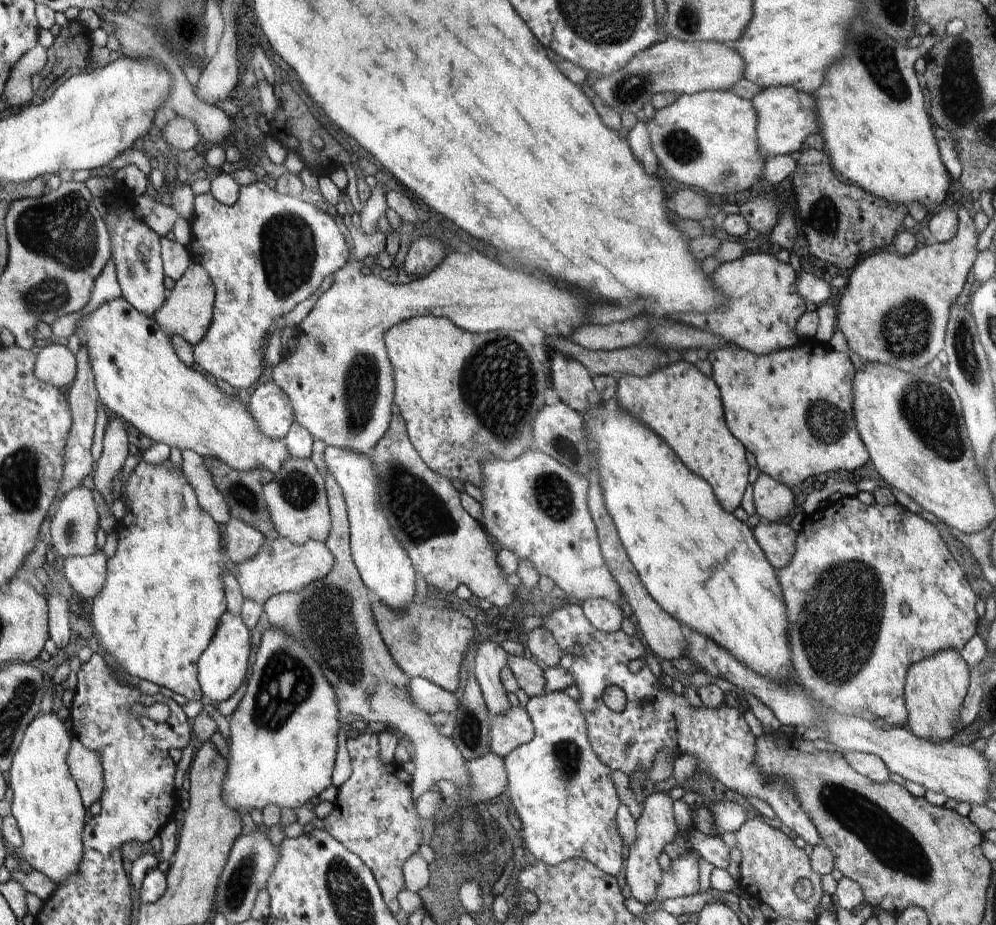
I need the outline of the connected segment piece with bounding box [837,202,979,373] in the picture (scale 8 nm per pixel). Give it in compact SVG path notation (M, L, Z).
M957 206L958 228L956 236L947 243L931 242L919 246L913 253L902 256L892 252L878 252L868 256L854 268L840 304L837 308L837 330L846 336L850 350L856 352L864 362L877 362L912 373L914 368L929 366L945 347L945 330L949 323L949 312L958 300L966 276L974 264L978 250L978 232L970 213L964 206Z

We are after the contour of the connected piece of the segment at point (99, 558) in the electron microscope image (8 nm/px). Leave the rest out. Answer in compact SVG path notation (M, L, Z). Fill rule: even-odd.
M103 551L87 557L73 556L64 559L65 577L69 580L75 594L92 602L104 588L107 579L107 556Z

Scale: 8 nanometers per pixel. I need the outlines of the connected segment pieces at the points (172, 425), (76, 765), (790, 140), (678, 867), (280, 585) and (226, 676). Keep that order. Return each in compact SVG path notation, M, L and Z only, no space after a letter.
M122 297L105 302L98 306L95 311L90 310L88 314L84 315L86 315L86 318L82 319L82 324L78 327L75 335L78 337L81 347L84 347L87 350L90 366L92 367L95 376L95 385L99 394L99 400L106 406L106 409L110 410L116 417L121 417L124 421L128 422L128 424L131 424L134 428L142 431L155 443L168 444L170 447L176 446L176 448L179 448L181 451L190 449L196 454L203 456L205 459L218 459L235 471L244 472L251 471L252 469L266 469L267 471L276 474L280 470L282 464L292 458L285 440L268 438L268 436L258 429L249 408L244 404L241 404L238 397L225 394L216 383L213 384L212 382L209 382L201 373L193 369L193 367L185 365L178 356L176 356L175 348L171 343L170 337L160 328L156 319L138 312Z
M73 738L67 756L67 765L85 808L100 800L104 792L104 783L99 755L88 750L78 739Z
M768 87L751 100L759 118L757 137L764 160L766 157L800 152L810 134L820 134L817 106L813 98L814 95L792 87Z
M694 848L688 850L684 858L672 861L671 871L663 872L659 886L659 900L685 897L699 892L700 873L696 853L698 852Z
M286 537L266 539L259 553L238 566L238 580L244 598L251 598L258 604L280 593L297 593L311 582L323 579L334 566L330 549L320 541L309 540L303 545L294 544Z
M230 611L224 612L219 618L218 628L211 638L208 648L197 662L198 682L203 694L212 702L228 700L244 682L246 668L248 668L248 654L250 652L251 631L242 621L240 615Z

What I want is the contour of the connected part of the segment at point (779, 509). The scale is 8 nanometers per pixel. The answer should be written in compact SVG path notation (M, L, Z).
M760 473L753 484L753 499L759 518L768 523L786 518L795 505L794 493L766 473Z

